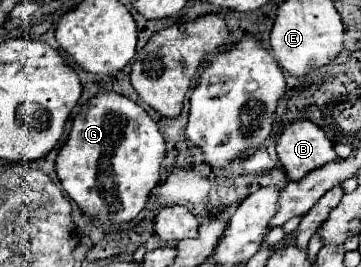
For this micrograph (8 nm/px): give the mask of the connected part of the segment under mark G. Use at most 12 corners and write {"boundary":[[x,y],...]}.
{"boundary":[[107,92],[73,120],[57,176],[81,212],[131,222],[165,140]]}

